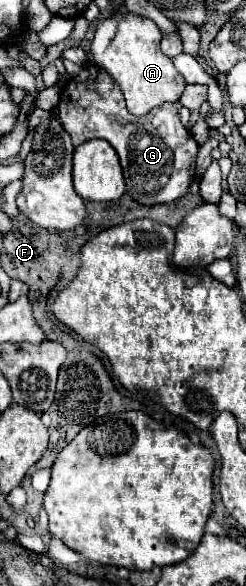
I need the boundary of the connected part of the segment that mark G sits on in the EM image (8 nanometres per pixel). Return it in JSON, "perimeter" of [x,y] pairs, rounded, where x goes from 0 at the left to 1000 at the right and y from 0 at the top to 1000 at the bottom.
{"perimeter":[[[386,106],[337,109],[329,123],[248,154],[232,177],[240,201],[264,222],[280,222],[305,249],[378,235],[419,235],[467,253],[500,283],[524,334],[589,352],[687,348],[752,334],[793,300],[809,246],[736,212],[728,184],[736,174],[687,174],[671,181],[638,181],[638,188],[614,188],[598,198],[524,195],[508,171],[492,167],[492,154],[459,147],[443,126],[427,126],[427,119]]]}

